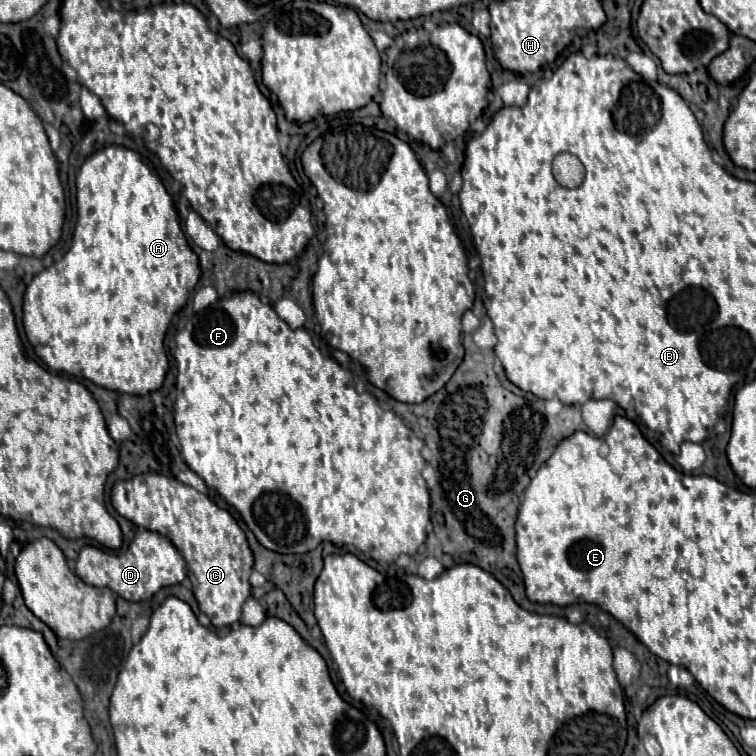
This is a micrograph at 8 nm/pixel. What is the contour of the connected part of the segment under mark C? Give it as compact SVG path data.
M155 472L149 474L139 474L131 480L121 480L115 484L113 494L111 494L111 504L113 508L127 520L131 520L135 526L157 532L173 542L173 546L183 554L187 562L187 576L193 584L193 594L199 602L199 608L203 614L209 616L211 624L217 628L233 626L241 618L241 606L243 602L251 596L251 586L249 586L249 574L253 568L253 554L249 550L247 538L243 530L237 526L235 518L219 508L207 494L185 486L177 482L175 478L167 478Z

